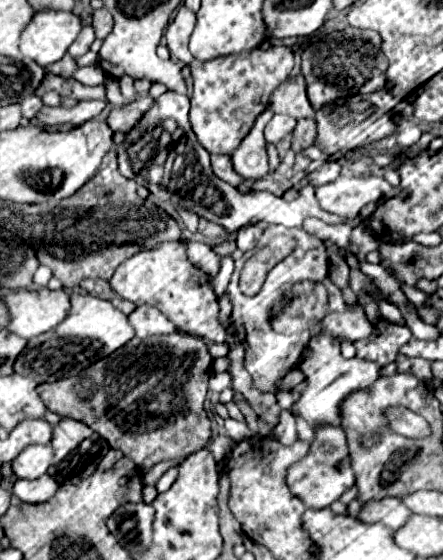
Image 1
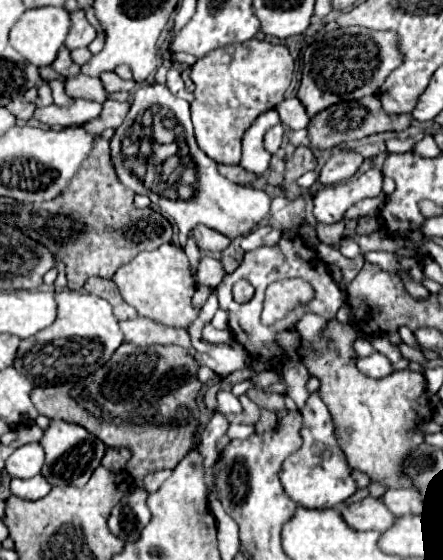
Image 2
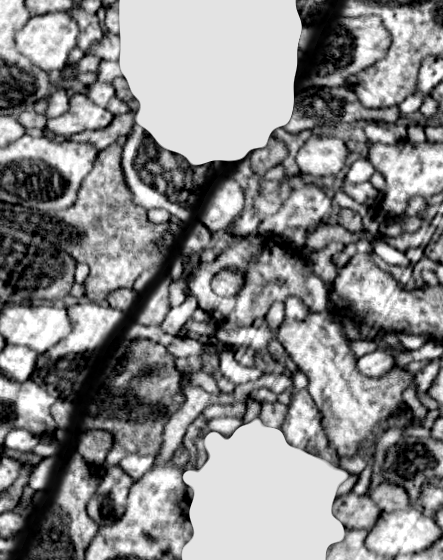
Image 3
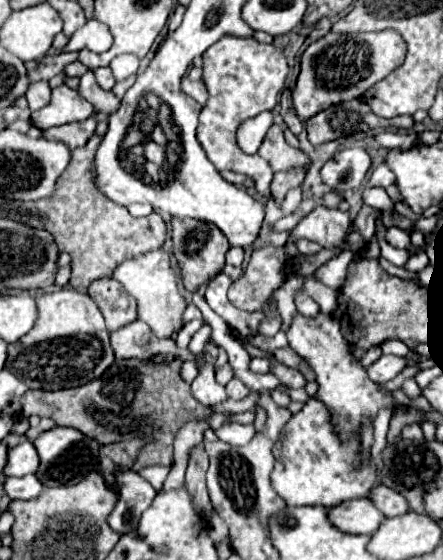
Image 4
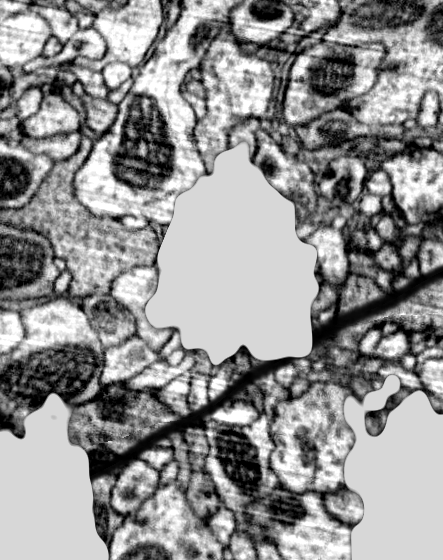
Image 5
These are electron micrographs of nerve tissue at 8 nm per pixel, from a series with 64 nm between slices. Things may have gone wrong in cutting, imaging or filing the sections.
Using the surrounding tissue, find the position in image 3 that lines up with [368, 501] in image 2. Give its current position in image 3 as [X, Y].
[360, 497]

